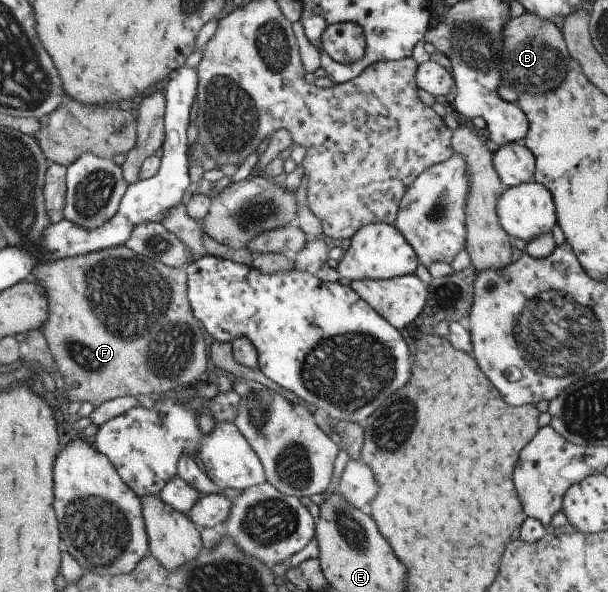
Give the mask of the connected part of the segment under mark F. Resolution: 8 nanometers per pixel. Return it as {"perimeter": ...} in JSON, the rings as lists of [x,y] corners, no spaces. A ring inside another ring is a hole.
{"perimeter":[[[115,245],[115,247],[105,247],[101,251],[91,251],[87,255],[76,258],[43,262],[34,269],[31,278],[37,280],[48,291],[50,319],[42,327],[42,332],[46,335],[52,356],[65,381],[65,388],[71,389],[71,393],[67,392],[68,396],[71,395],[73,403],[89,402],[97,407],[115,397],[124,395],[133,395],[134,397],[151,395],[151,393],[161,395],[160,393],[169,391],[169,388],[179,387],[179,385],[189,386],[193,381],[205,378],[213,371],[209,350],[211,340],[202,321],[194,314],[194,309],[191,307],[188,298],[188,275],[185,268],[175,268],[159,260],[139,255],[126,245]]]}

